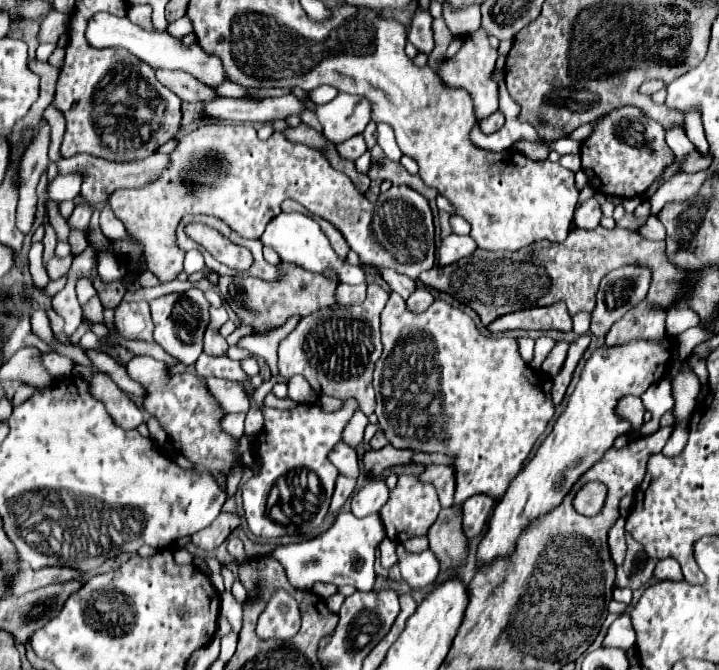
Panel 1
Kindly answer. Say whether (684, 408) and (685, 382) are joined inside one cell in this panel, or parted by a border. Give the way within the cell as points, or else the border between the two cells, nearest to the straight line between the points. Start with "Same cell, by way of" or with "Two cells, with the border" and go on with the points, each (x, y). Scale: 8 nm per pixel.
Same cell, by way of (687, 395)

